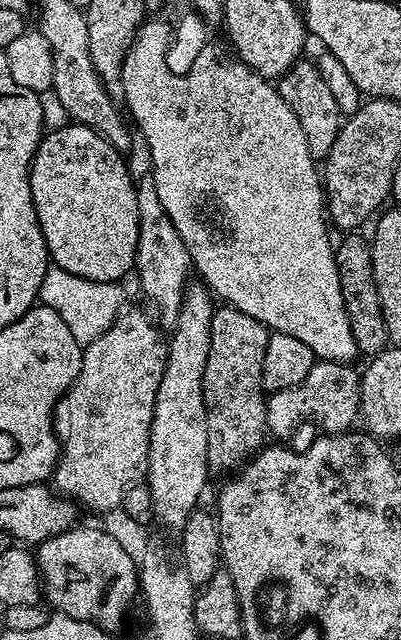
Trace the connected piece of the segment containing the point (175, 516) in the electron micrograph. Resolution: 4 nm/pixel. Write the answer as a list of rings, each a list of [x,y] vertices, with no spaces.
[[[201,281],[187,282],[180,313],[168,335],[166,367],[156,389],[144,482],[150,487],[153,518],[174,529],[182,528],[184,521],[188,521],[190,514],[199,506],[198,498],[206,487],[206,478],[212,475],[208,465],[204,365],[208,365],[208,348],[212,346],[215,310],[216,303],[210,288]]]

